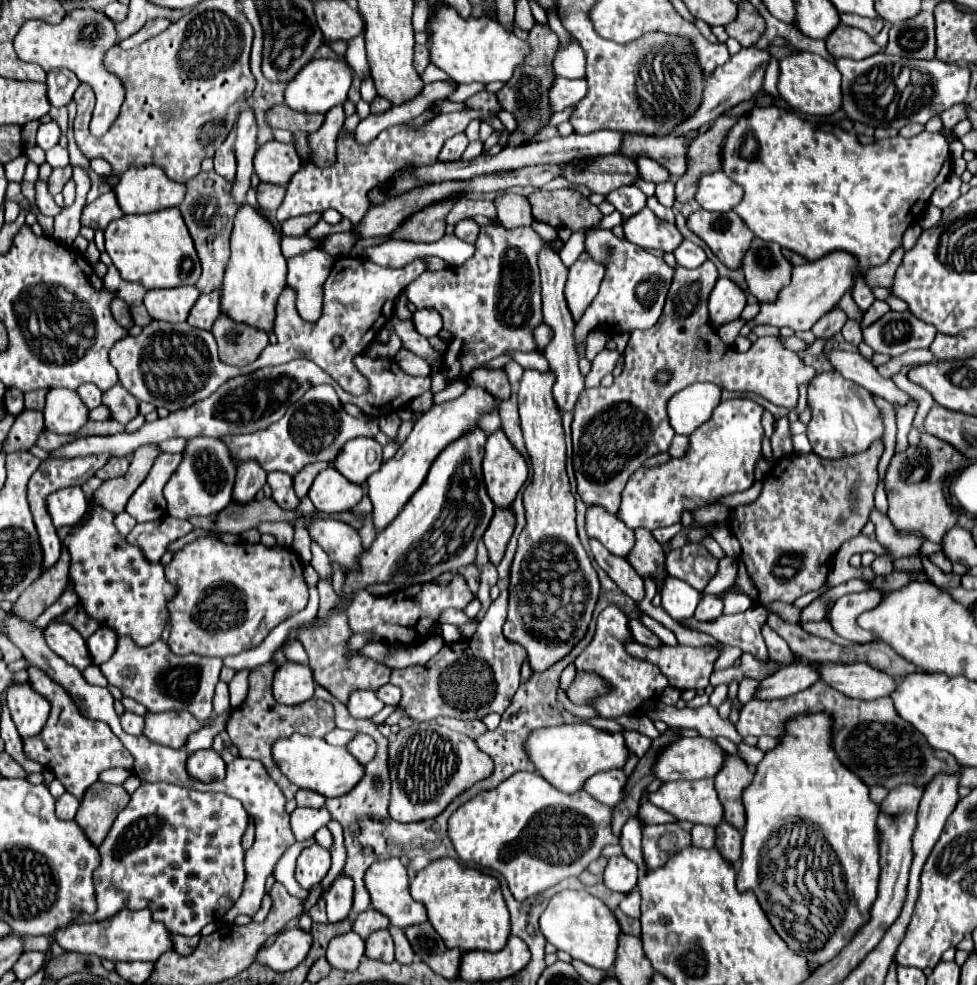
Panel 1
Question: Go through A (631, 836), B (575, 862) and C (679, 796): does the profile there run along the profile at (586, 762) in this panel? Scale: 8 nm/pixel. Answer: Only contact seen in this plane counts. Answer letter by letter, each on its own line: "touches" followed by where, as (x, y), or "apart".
A: apart
B: touches (556, 787)
C: apart

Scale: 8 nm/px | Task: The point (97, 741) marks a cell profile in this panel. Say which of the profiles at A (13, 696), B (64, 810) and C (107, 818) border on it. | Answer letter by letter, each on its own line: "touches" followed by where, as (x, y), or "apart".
A: touches (48, 713)
B: touches (73, 796)
C: touches (88, 789)

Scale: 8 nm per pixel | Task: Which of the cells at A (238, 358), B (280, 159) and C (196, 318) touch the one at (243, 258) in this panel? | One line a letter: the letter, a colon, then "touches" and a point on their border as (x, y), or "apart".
A: touches (243, 324)
B: apart
C: touches (219, 301)

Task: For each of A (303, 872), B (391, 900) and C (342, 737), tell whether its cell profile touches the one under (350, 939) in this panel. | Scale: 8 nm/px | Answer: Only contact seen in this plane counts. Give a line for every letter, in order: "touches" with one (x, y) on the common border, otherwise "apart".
A: apart
B: apart
C: apart

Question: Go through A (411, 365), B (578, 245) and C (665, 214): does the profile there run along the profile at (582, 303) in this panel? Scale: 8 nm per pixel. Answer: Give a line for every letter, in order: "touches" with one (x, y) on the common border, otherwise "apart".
A: apart
B: touches (577, 258)
C: apart

